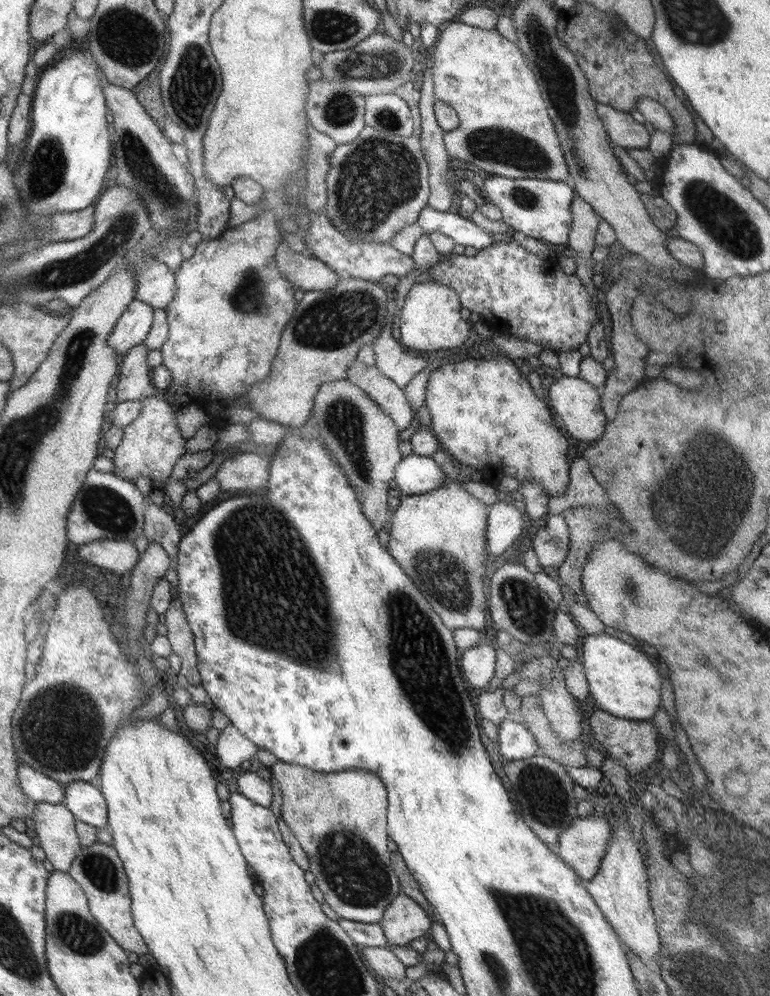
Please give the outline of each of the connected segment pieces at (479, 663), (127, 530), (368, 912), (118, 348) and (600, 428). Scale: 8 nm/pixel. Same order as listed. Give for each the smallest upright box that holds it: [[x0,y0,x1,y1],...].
[[459,645,496,690],[66,470,149,545],[269,761,401,923],[107,298,154,356],[550,376,607,444]]

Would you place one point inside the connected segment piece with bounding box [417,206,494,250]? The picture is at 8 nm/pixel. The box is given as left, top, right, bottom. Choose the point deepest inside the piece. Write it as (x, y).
(462, 230)

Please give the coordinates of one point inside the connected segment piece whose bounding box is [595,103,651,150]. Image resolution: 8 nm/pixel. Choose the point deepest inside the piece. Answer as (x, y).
(622, 128)

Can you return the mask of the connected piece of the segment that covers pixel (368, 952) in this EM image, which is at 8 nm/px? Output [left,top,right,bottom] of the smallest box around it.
[362,946,406,980]

